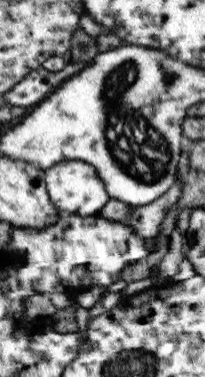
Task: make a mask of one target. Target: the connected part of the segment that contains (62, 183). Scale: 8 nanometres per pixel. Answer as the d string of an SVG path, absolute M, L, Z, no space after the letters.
M69 160L64 161L51 168L44 170L44 181L46 182L47 195L51 205L57 211L65 211L81 217L100 216L101 210L110 200L104 183L99 180L96 171L91 170L87 162Z

